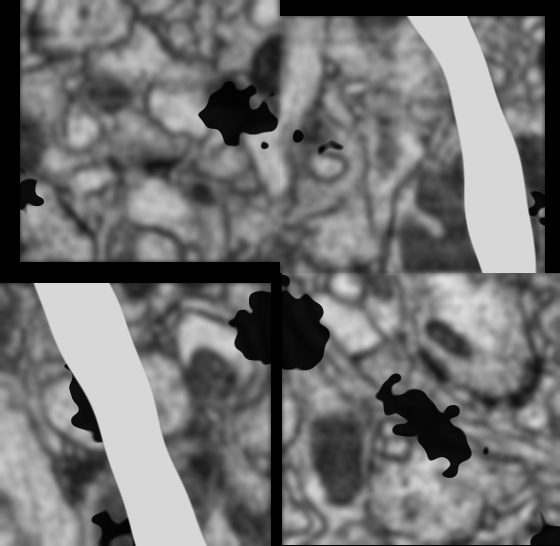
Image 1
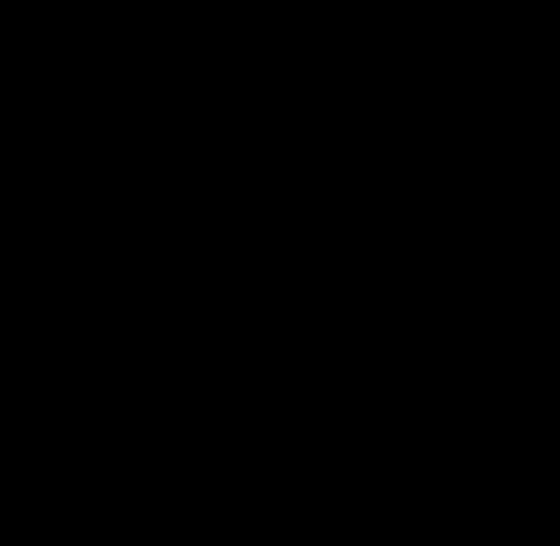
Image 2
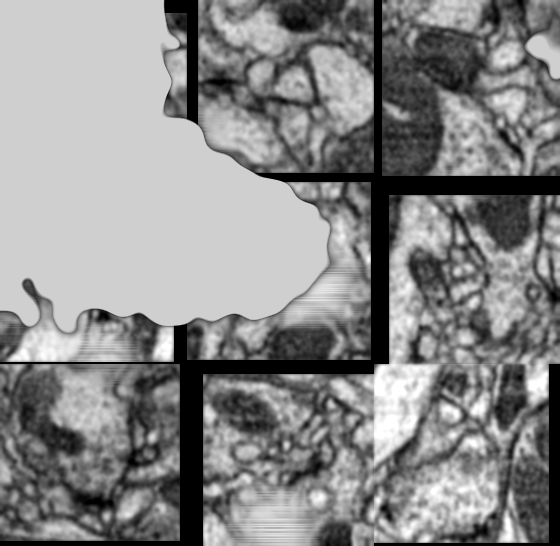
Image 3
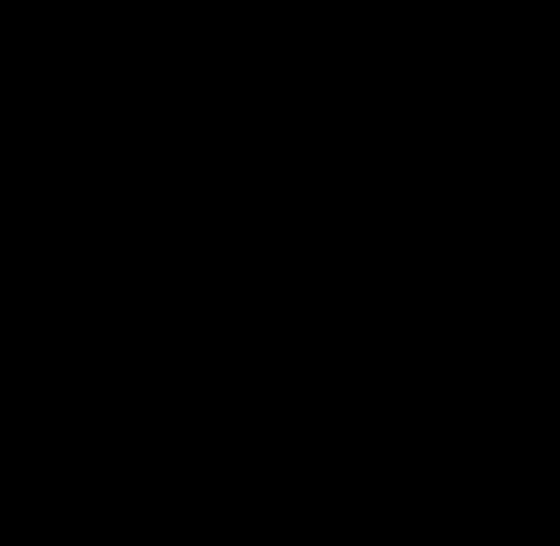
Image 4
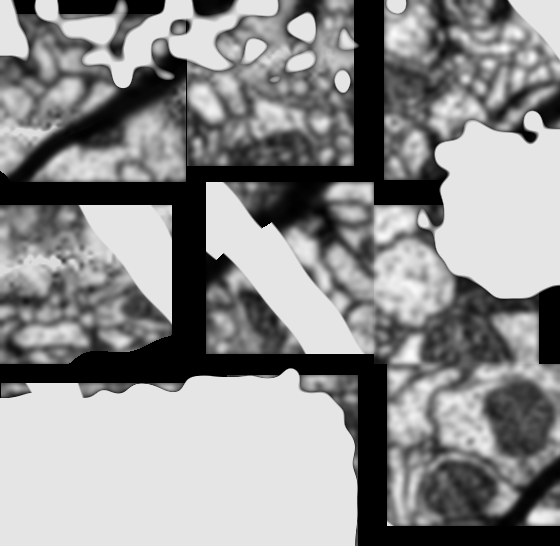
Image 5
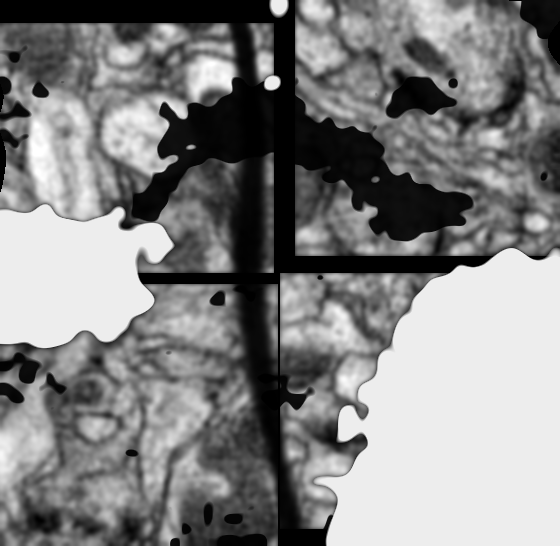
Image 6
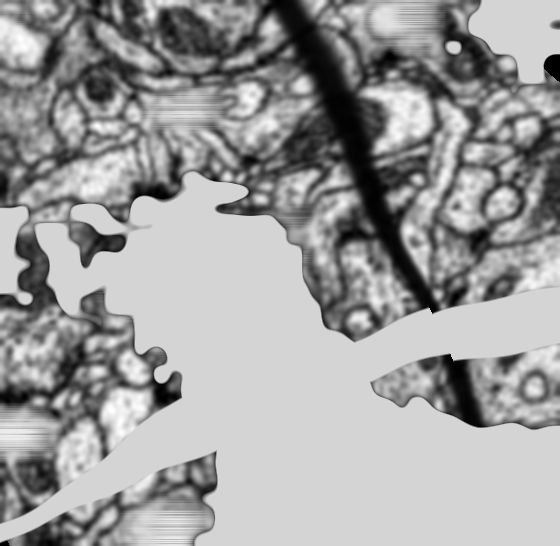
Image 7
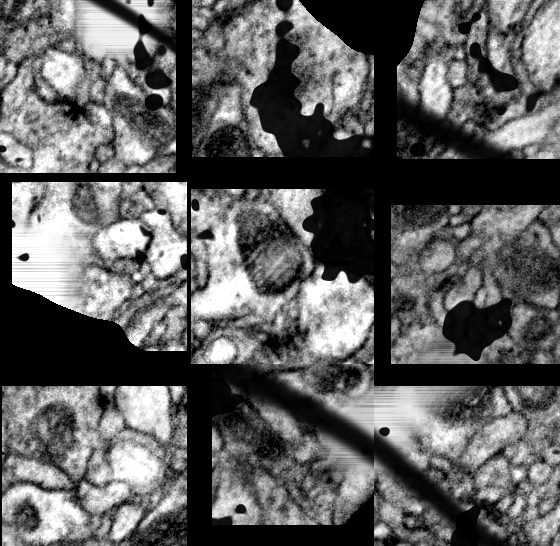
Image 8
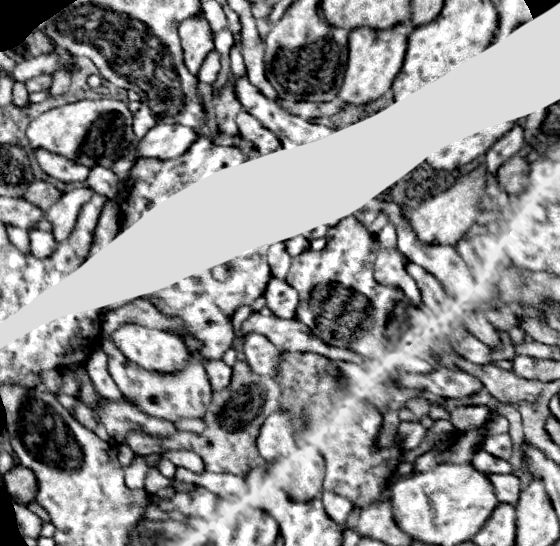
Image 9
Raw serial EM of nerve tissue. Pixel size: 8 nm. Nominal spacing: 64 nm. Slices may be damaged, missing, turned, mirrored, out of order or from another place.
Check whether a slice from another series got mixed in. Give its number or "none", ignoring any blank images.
9

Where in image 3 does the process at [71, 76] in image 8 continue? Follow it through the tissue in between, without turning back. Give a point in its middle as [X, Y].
[135, 500]

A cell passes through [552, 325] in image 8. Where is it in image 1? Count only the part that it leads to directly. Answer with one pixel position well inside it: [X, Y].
[322, 135]

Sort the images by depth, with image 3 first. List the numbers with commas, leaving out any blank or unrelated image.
3, 1, 6, 7, 5, 8

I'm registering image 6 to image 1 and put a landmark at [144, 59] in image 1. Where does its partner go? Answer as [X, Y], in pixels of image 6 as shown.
[334, 336]

